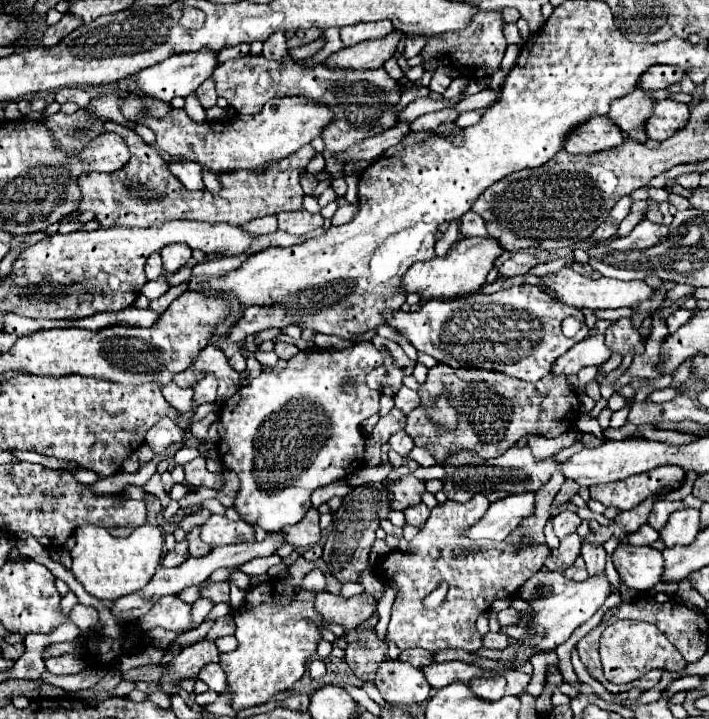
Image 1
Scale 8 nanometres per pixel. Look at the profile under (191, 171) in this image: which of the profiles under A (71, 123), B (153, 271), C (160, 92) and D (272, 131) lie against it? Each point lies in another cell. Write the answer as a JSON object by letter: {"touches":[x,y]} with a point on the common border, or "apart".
{"A":{"touches":[181,181]},"B":"apart","C":"apart","D":{"touches":[192,161]}}

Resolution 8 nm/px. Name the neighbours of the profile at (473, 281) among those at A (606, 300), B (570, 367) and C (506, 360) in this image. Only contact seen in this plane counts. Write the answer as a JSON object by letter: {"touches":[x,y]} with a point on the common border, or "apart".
{"A":"apart","B":"apart","C":{"touches":[451,298]}}

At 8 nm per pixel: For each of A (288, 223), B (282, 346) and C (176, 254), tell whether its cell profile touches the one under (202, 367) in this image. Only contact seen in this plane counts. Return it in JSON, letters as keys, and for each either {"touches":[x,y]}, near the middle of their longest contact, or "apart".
{"A":"apart","B":"apart","C":"apart"}

